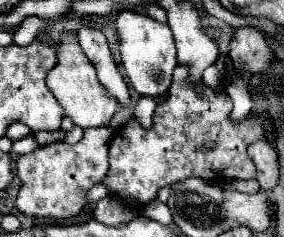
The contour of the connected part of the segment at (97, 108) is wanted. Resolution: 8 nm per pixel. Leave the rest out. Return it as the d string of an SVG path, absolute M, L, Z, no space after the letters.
M62 36L62 42L58 46L58 64L48 72L46 84L50 92L56 96L58 104L64 110L64 116L68 116L76 126L90 128L90 126L108 126L118 104L114 98L108 98L102 84L98 82L96 70L92 62L86 58L86 54L80 50L80 44L74 36Z

